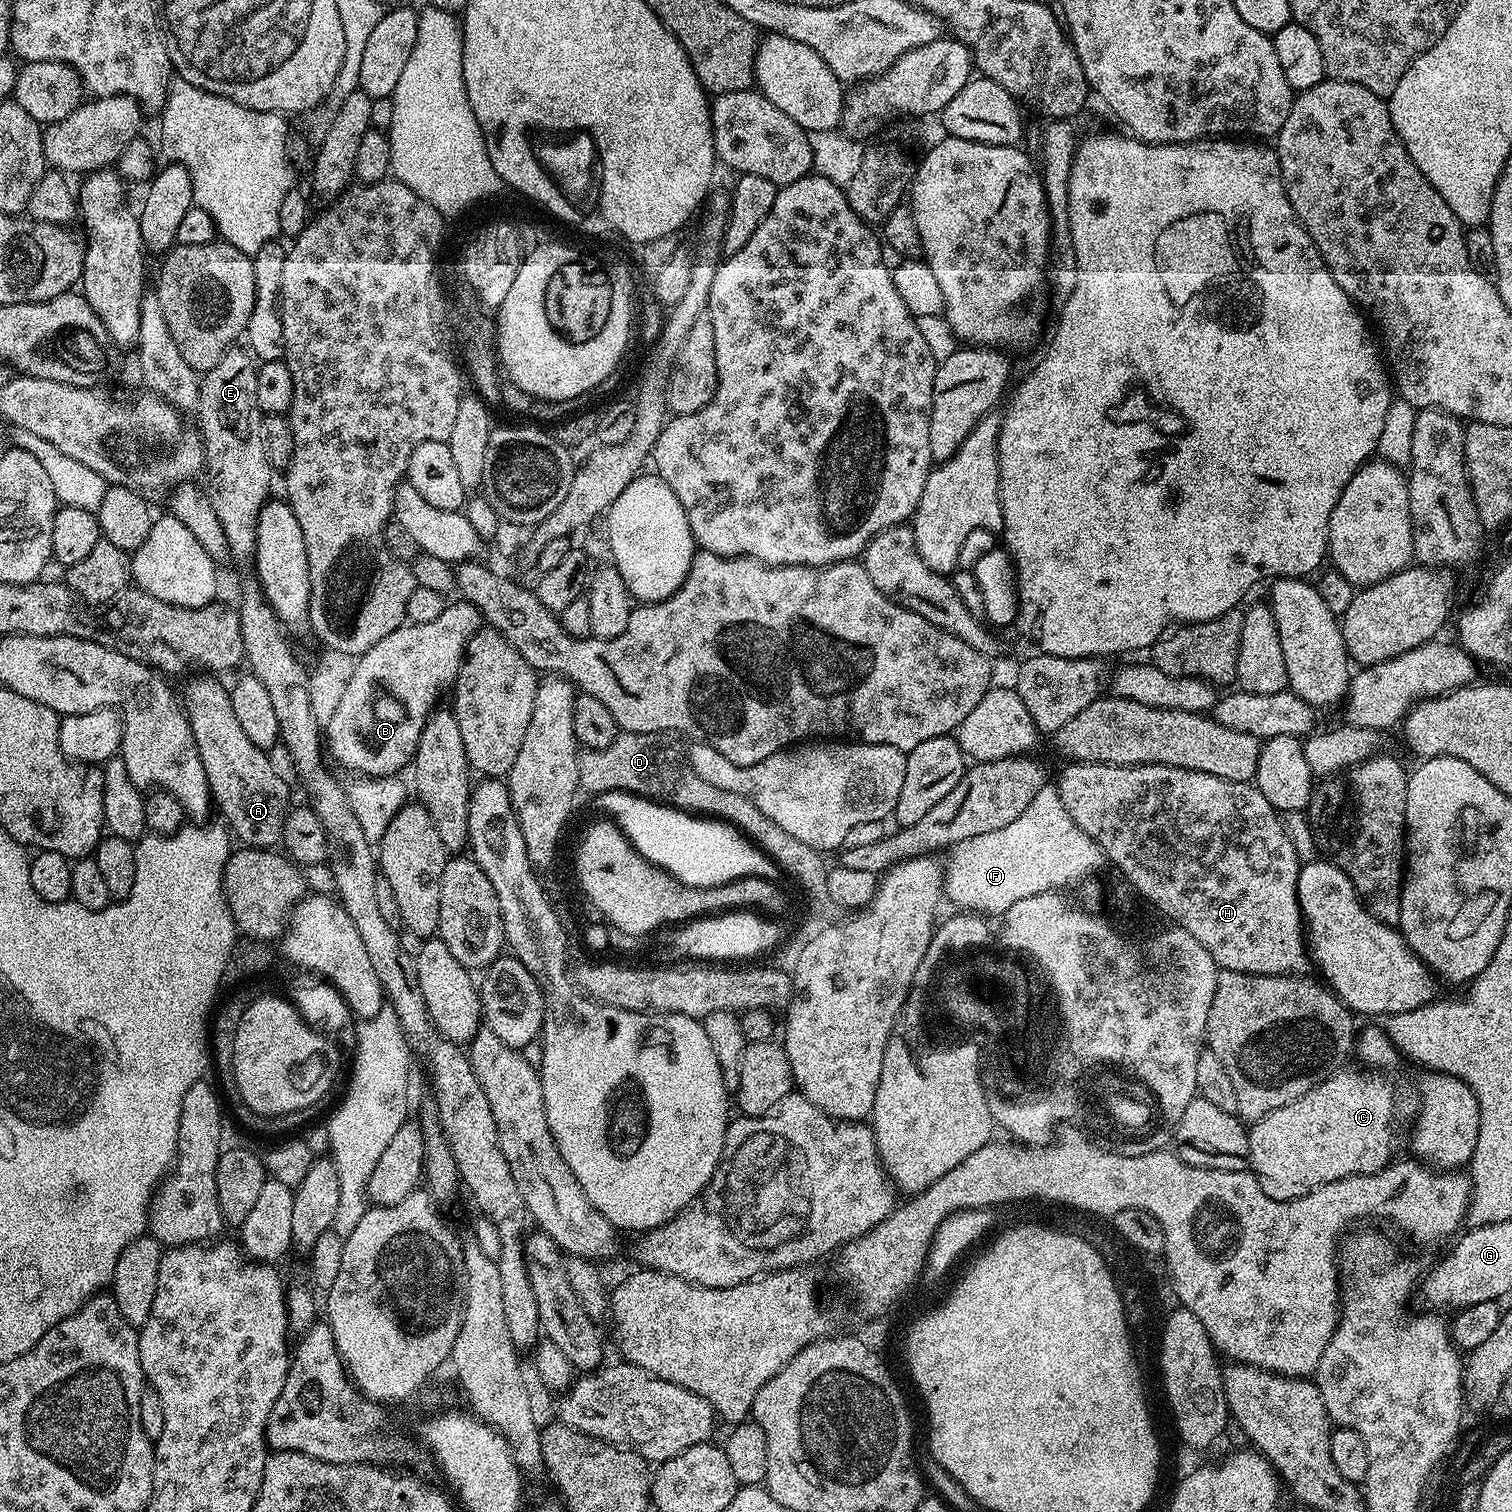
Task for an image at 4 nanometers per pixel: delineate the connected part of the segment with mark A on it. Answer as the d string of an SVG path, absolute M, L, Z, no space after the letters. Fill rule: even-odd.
M196 674L188 684L188 702L186 713L190 730L193 731L194 742L197 743L198 754L201 756L202 767L209 780L209 790L215 807L225 816L231 835L241 845L249 848L272 850L281 843L284 834L284 817L289 811L288 784L280 777L278 769L272 765L272 760L265 749L254 746L250 738L242 731L238 717L234 714L234 706L230 706L229 689L219 684L217 677L212 674Z

